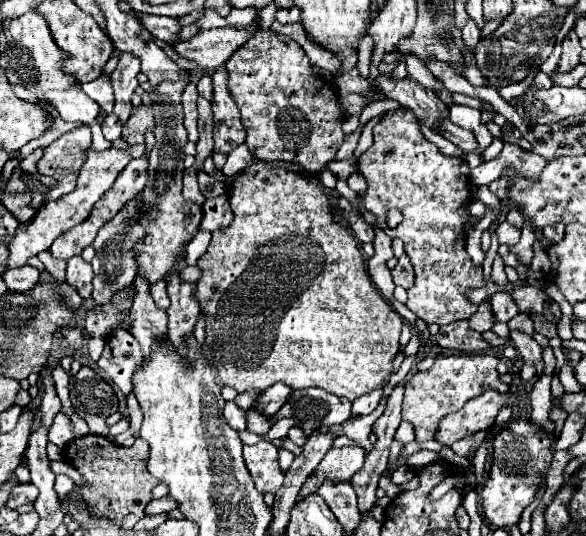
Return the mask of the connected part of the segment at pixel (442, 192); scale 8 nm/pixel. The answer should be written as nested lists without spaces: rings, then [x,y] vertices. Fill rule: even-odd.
[[[397,109],[389,111],[375,127],[373,127],[373,137],[375,143],[357,159],[357,171],[365,177],[367,189],[359,193],[359,201],[351,203],[353,209],[363,209],[373,213],[377,217],[377,227],[383,229],[389,237],[401,239],[405,245],[405,253],[413,265],[415,271],[415,283],[409,291],[409,301],[407,307],[427,325],[449,325],[451,321],[457,319],[469,319],[475,311],[477,305],[467,299],[469,289],[481,289],[485,287],[485,277],[483,269],[473,267],[471,257],[465,251],[465,229],[473,227],[479,223],[477,217],[471,217],[467,213],[471,205],[471,177],[469,177],[469,167],[463,159],[459,157],[447,157],[439,151],[437,145],[429,143],[417,125],[417,117],[411,109]],[[387,209],[399,209],[403,213],[403,223],[397,229],[389,229],[385,219],[387,219]]]

